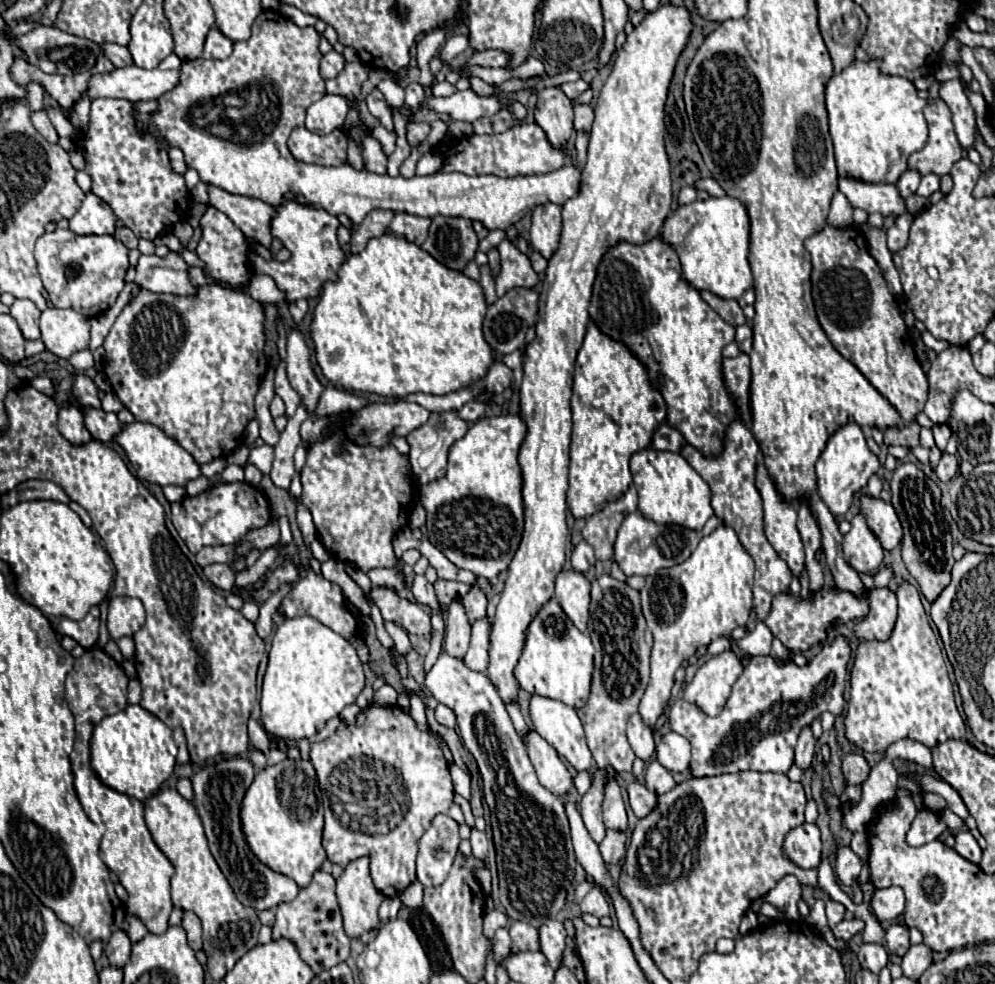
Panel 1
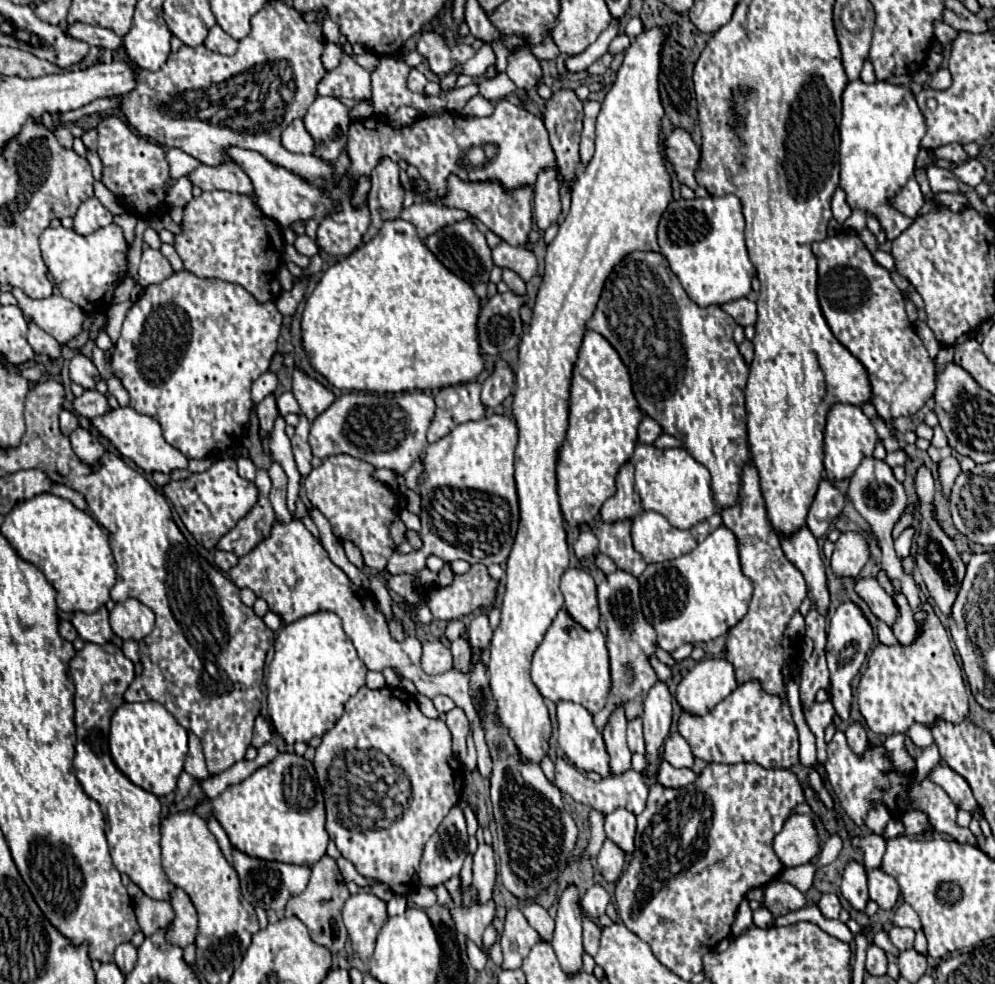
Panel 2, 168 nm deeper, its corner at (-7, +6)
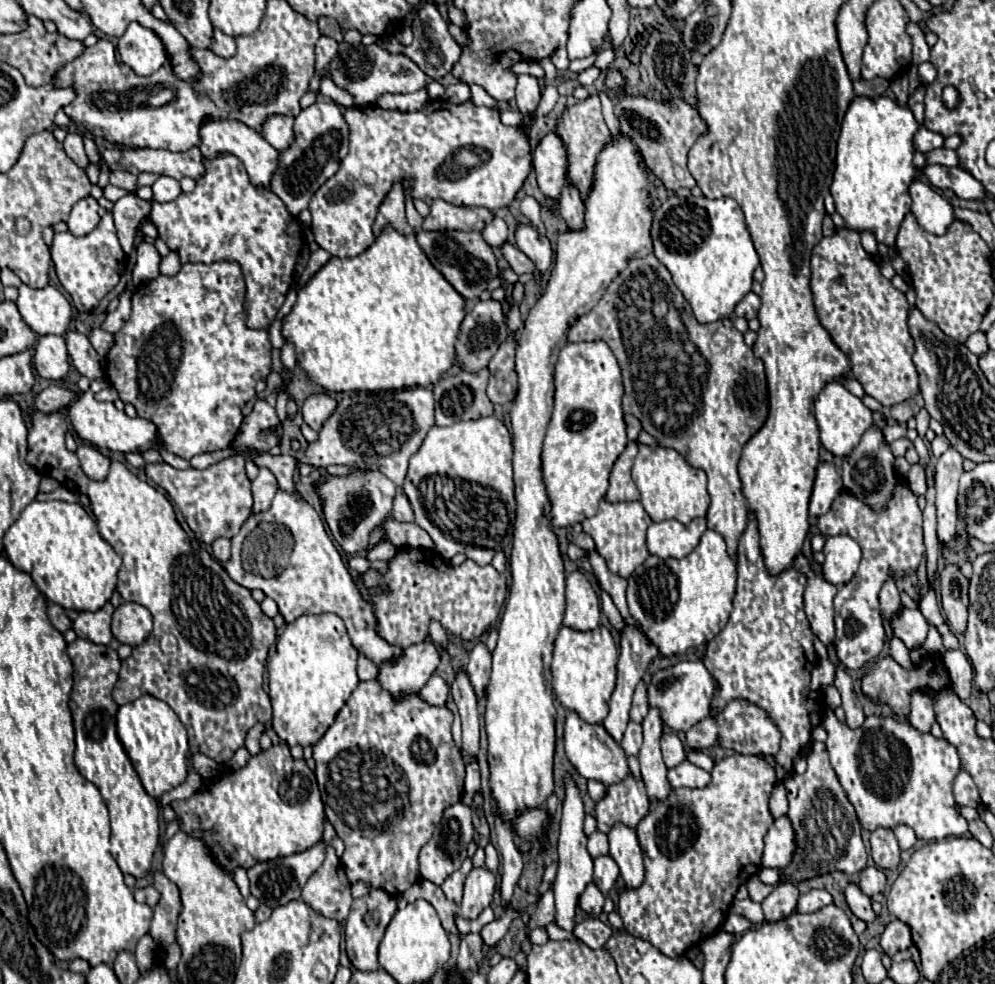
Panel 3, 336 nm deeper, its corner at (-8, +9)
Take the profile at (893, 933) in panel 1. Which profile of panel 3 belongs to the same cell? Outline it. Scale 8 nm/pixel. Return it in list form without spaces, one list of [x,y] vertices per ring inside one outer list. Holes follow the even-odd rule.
[[[895,918],[885,926],[885,932],[881,934],[881,948],[887,956],[893,956],[899,950],[907,950],[911,944],[911,928],[905,922]]]

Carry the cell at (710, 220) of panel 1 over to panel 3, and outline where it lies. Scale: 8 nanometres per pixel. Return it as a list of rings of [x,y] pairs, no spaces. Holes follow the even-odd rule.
[[[677,196],[667,198],[653,216],[653,246],[655,246],[655,256],[659,258],[661,264],[667,266],[667,270],[673,276],[673,282],[677,288],[683,292],[687,302],[693,308],[695,318],[705,324],[705,322],[715,322],[723,316],[731,316],[735,304],[751,292],[751,282],[753,282],[753,270],[759,266],[759,256],[753,248],[751,236],[745,226],[743,212],[739,204],[733,198],[717,198],[709,200],[705,196],[691,196],[687,200],[679,200]]]

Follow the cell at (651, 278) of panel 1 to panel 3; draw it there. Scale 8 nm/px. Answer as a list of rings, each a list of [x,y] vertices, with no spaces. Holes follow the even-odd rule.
[[[647,254],[645,258],[631,260],[627,264],[627,268],[623,272],[619,272],[619,276],[609,284],[607,292],[597,302],[597,306],[589,312],[589,316],[587,314],[581,316],[571,326],[571,330],[569,330],[569,342],[583,342],[583,340],[605,340],[609,344],[609,348],[613,350],[615,358],[619,360],[619,366],[621,366],[621,372],[623,372],[623,384],[625,384],[625,396],[623,396],[623,410],[625,410],[625,414],[633,414],[635,418],[639,418],[641,424],[643,424],[643,430],[649,432],[651,436],[655,436],[659,440],[659,446],[677,450],[679,454],[685,456],[685,460],[691,466],[703,468],[707,472],[707,478],[709,478],[709,496],[711,496],[711,506],[707,510],[707,528],[719,532],[725,538],[729,556],[735,558],[737,540],[743,534],[743,528],[745,528],[745,522],[747,522],[747,500],[745,500],[745,496],[741,492],[741,478],[739,478],[737,464],[739,464],[739,456],[741,456],[743,444],[763,426],[763,422],[767,418],[767,380],[765,380],[765,370],[763,370],[761,360],[755,358],[753,352],[751,352],[751,348],[745,346],[743,334],[733,328],[733,324],[731,324],[729,318],[721,318],[721,320],[711,322],[711,324],[699,324],[695,320],[695,316],[693,316],[691,308],[689,308],[689,302],[685,300],[683,292],[671,280],[669,270],[653,254]]]

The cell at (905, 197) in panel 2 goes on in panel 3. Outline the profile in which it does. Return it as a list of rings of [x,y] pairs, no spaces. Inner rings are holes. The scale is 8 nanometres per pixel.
[[[913,180],[909,186],[911,194],[911,212],[917,222],[931,234],[943,234],[947,226],[955,220],[953,206],[937,194],[931,186],[923,184],[921,180]]]

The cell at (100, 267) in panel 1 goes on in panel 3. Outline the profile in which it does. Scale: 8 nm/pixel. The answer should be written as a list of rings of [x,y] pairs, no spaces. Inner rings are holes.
[[[107,212],[99,226],[85,236],[73,236],[71,232],[57,232],[51,244],[51,258],[59,276],[59,282],[73,298],[73,306],[79,312],[91,312],[105,294],[119,282],[119,268],[125,262],[125,252],[115,234],[111,212]]]

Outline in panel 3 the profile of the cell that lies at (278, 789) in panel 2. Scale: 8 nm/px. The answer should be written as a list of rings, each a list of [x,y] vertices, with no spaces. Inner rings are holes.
[[[275,744],[269,750],[261,750],[257,756],[249,758],[245,768],[209,782],[209,786],[199,794],[195,792],[189,800],[175,800],[171,806],[181,818],[181,830],[195,838],[201,838],[213,852],[217,864],[227,872],[233,872],[233,868],[237,866],[251,868],[255,862],[305,852],[313,848],[313,844],[319,844],[323,840],[325,812],[315,774],[305,764],[305,760],[295,760],[285,744]]]

